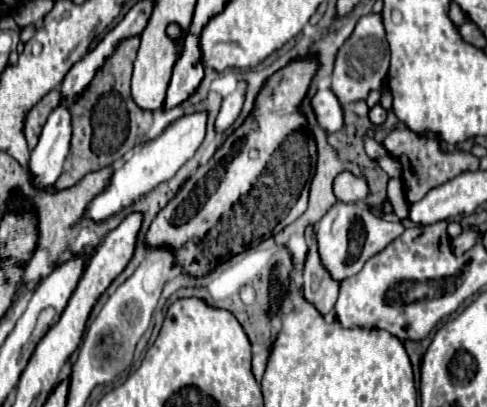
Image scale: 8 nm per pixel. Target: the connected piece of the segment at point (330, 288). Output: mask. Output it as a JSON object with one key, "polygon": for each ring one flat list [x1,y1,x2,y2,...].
{"polygon":[[314,228,306,230,306,242,308,242,308,258,304,266,304,298,312,302,312,306,316,306,320,314,330,318,338,298,338,282,334,282,328,270,320,264,314,240]]}

